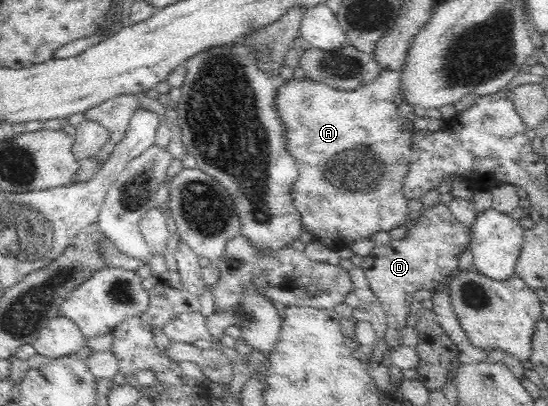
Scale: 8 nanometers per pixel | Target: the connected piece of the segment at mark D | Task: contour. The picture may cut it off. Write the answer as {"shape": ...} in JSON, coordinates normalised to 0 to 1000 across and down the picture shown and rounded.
{"shape":[[[803,500],[786,512],[772,510],[750,564],[735,589],[714,589],[708,603],[686,603],[673,628],[659,633],[657,660],[664,667],[679,722],[706,776],[706,850],[721,860],[732,850],[728,805],[750,768],[757,717],[796,714],[805,697],[834,670],[838,628],[858,608],[858,564],[823,527],[819,505]]]}

